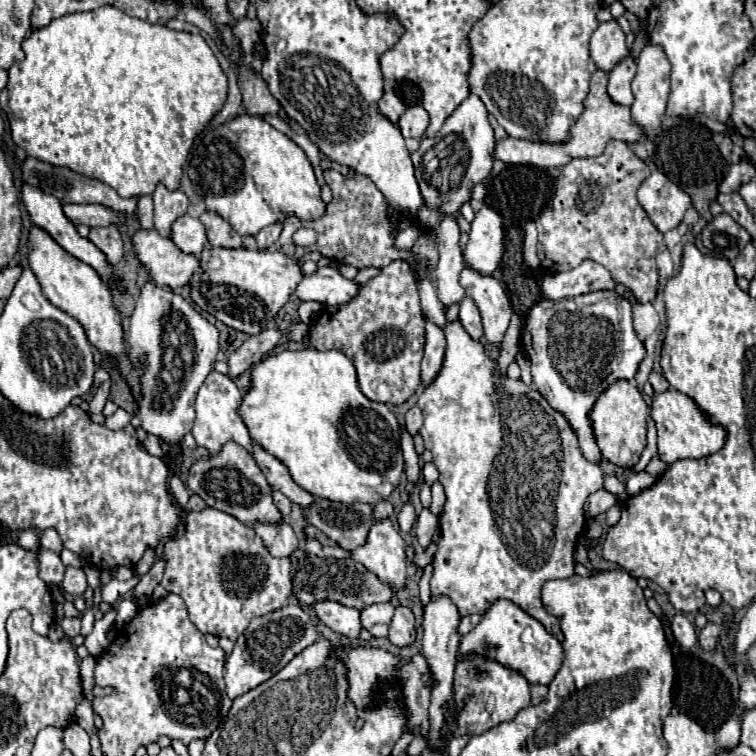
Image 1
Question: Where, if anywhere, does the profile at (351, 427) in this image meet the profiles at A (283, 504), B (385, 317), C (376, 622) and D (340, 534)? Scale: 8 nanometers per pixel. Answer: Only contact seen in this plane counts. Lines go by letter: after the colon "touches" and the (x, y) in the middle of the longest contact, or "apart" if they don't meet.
A: apart
B: touches (355, 372)
C: apart
D: touches (345, 502)

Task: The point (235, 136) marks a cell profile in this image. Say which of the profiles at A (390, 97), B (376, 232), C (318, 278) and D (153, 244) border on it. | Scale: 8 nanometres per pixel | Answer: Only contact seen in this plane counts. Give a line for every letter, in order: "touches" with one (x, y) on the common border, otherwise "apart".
A: apart
B: touches (305, 219)
C: apart
D: apart

